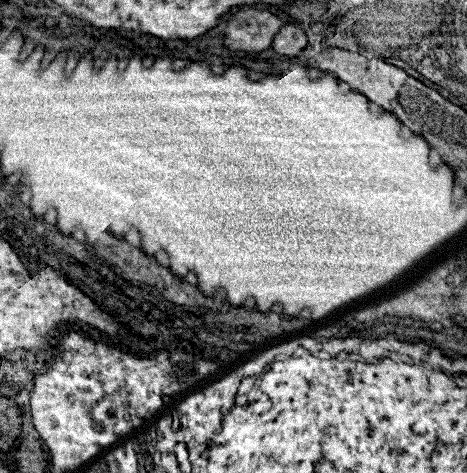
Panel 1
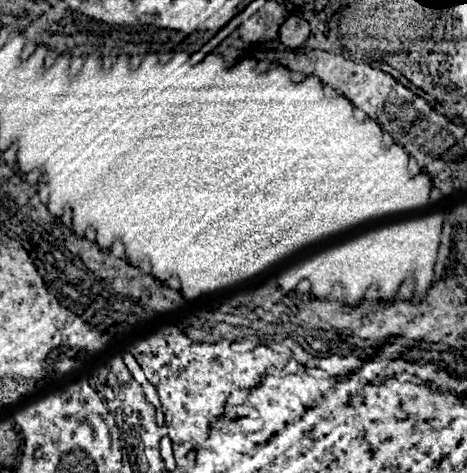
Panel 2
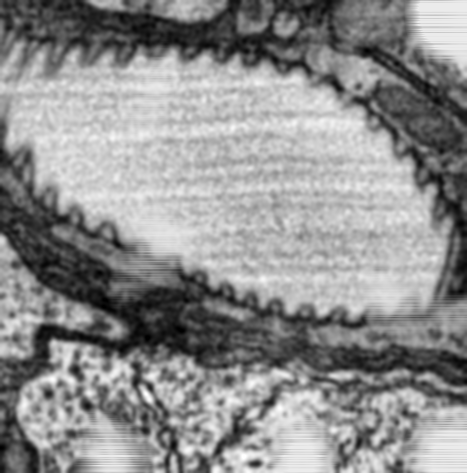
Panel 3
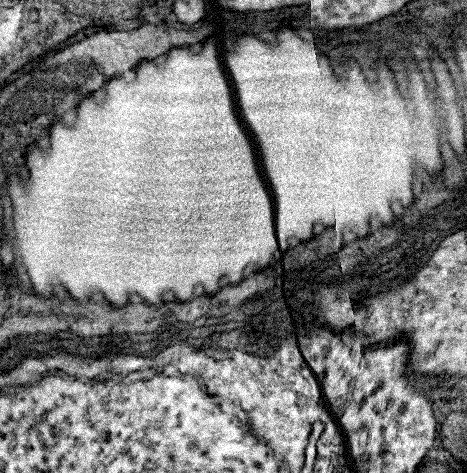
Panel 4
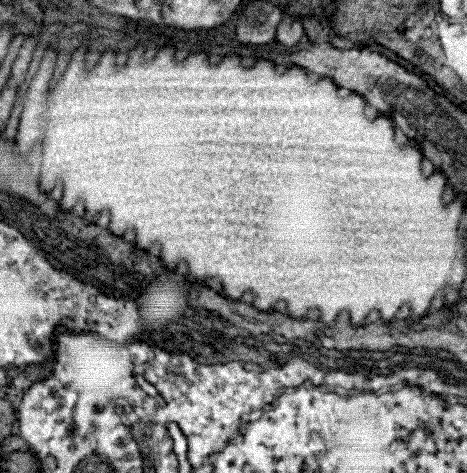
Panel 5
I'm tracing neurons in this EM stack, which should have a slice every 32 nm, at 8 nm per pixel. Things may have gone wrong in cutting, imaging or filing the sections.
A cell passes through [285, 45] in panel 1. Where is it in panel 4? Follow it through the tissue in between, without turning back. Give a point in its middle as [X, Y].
[189, 10]

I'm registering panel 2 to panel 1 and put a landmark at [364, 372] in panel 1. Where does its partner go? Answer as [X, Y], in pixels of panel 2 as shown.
[366, 393]

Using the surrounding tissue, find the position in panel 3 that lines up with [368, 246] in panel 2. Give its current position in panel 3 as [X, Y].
[374, 272]

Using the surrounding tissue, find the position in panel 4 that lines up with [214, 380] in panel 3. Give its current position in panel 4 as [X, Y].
[263, 368]

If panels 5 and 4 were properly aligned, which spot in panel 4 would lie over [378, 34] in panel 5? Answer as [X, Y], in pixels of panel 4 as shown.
[88, 15]

